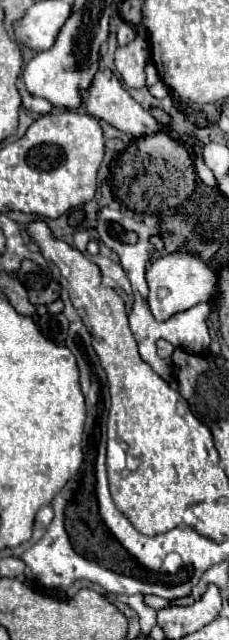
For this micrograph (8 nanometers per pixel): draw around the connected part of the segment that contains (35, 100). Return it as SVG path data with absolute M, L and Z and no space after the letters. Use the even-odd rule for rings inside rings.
M21 79L17 81L17 89L19 89L21 97L23 97L23 107L25 107L27 111L35 111L35 113L45 115L45 113L49 113L49 111L53 109L53 105L51 105L49 101L43 101L43 99L39 99L39 97L31 97L31 95L27 93L27 89L25 89L25 85L23 85Z

